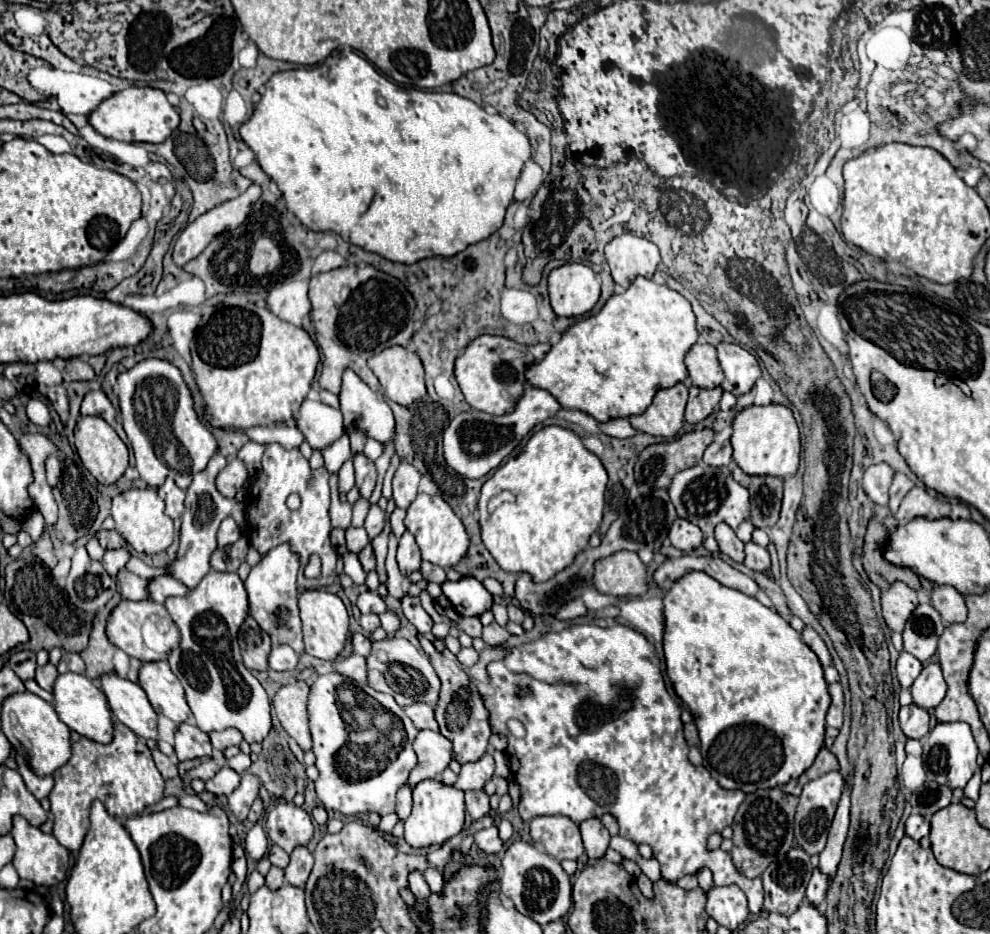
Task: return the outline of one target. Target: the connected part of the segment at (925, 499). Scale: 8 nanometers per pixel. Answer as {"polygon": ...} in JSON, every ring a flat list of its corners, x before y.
{"polygon":[[915,486,907,496,903,498,903,504,897,510,897,520,907,522,915,516,925,516,925,518,969,518,969,508,963,502,955,500,941,500,933,494,929,494,925,488]]}

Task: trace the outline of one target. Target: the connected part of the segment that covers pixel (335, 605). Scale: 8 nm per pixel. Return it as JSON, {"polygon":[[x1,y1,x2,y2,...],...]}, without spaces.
{"polygon":[[305,590,299,594,299,616,303,624,305,652,321,660,335,660,349,634,349,614,341,598,325,590]]}

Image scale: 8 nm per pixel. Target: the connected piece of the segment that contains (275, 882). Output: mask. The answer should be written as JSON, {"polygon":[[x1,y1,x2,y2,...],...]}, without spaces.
{"polygon":[[271,866,271,870,267,872,267,876,265,876,267,880,265,880,265,884,271,888,271,890,277,890,277,888,281,888,283,886,283,882,285,882,285,878,283,878,283,870,281,868,275,868,275,866]]}

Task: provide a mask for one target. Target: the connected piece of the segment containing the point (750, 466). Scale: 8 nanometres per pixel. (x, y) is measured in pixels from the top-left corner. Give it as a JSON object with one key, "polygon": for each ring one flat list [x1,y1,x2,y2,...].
{"polygon":[[783,404,749,406,741,410,733,420,733,460,747,474,785,478,797,472,799,466,799,428,793,412]]}

